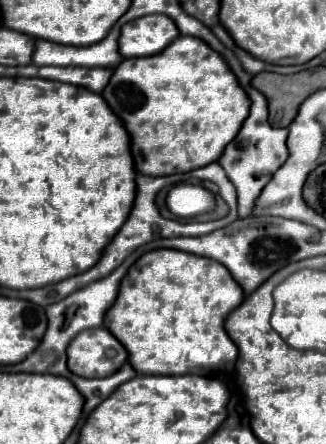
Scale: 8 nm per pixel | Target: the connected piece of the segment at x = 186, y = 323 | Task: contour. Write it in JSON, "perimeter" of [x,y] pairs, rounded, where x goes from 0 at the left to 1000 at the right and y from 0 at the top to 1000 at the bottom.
{"perimeter":[[[475,561],[414,588],[371,633],[353,687],[328,700],[322,736],[396,786],[396,818],[420,840],[475,845],[647,845],[709,840],[727,813],[727,777],[690,750],[690,714],[745,678],[739,642],[709,624],[690,597],[537,561]]]}

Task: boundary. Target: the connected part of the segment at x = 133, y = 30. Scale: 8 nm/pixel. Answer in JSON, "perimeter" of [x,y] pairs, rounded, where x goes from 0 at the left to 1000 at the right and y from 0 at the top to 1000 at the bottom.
{"perimeter":[[[445,34],[383,52],[365,83],[365,119],[377,128],[445,128],[494,119],[549,83],[537,47],[512,34]]]}

